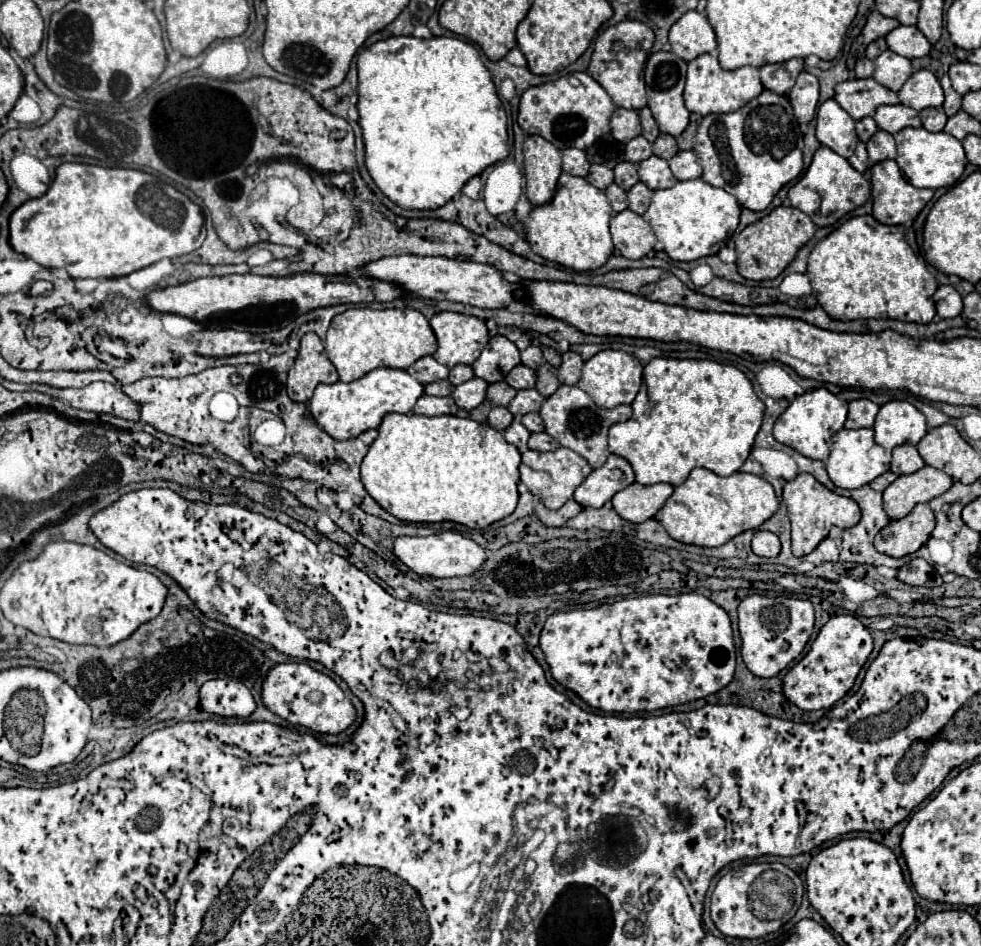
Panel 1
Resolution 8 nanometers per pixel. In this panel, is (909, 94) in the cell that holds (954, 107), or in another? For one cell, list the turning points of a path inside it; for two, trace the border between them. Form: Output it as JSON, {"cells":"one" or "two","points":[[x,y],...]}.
{"cells":"two","points":[[940,79],[940,83],[945,95],[945,101],[943,102],[942,107]]}

